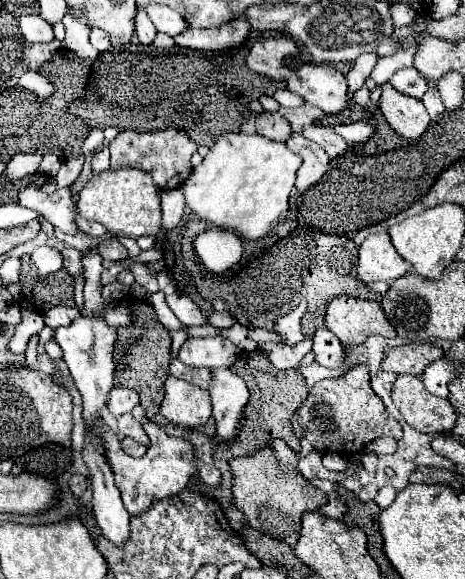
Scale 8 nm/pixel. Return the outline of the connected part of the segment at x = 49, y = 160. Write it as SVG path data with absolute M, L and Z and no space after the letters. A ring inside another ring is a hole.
M46 153L42 157L42 163L40 163L40 173L44 173L44 175L56 175L60 165L62 165L62 161L60 161L60 157L56 153Z

